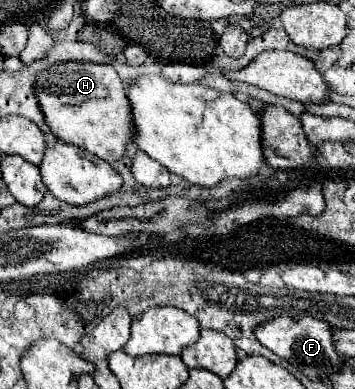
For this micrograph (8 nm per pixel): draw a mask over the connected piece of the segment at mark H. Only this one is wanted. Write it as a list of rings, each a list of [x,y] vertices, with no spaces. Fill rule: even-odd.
[[[91,61],[55,63],[39,71],[35,83],[35,97],[39,99],[43,119],[57,139],[87,149],[107,163],[115,163],[125,155],[125,145],[133,137],[133,117],[129,113],[125,85],[113,65]]]

